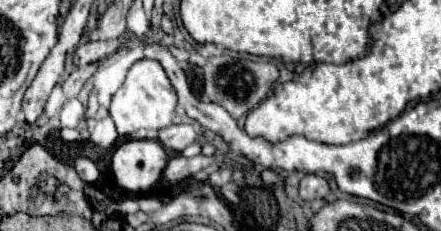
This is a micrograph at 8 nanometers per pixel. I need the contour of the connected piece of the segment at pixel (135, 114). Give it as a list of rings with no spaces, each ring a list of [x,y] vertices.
[[[141,59],[131,65],[123,85],[117,89],[117,93],[111,99],[109,113],[115,121],[117,133],[121,137],[127,137],[131,133],[137,133],[139,129],[163,129],[173,123],[177,107],[177,95],[171,87],[163,67],[153,59]]]

